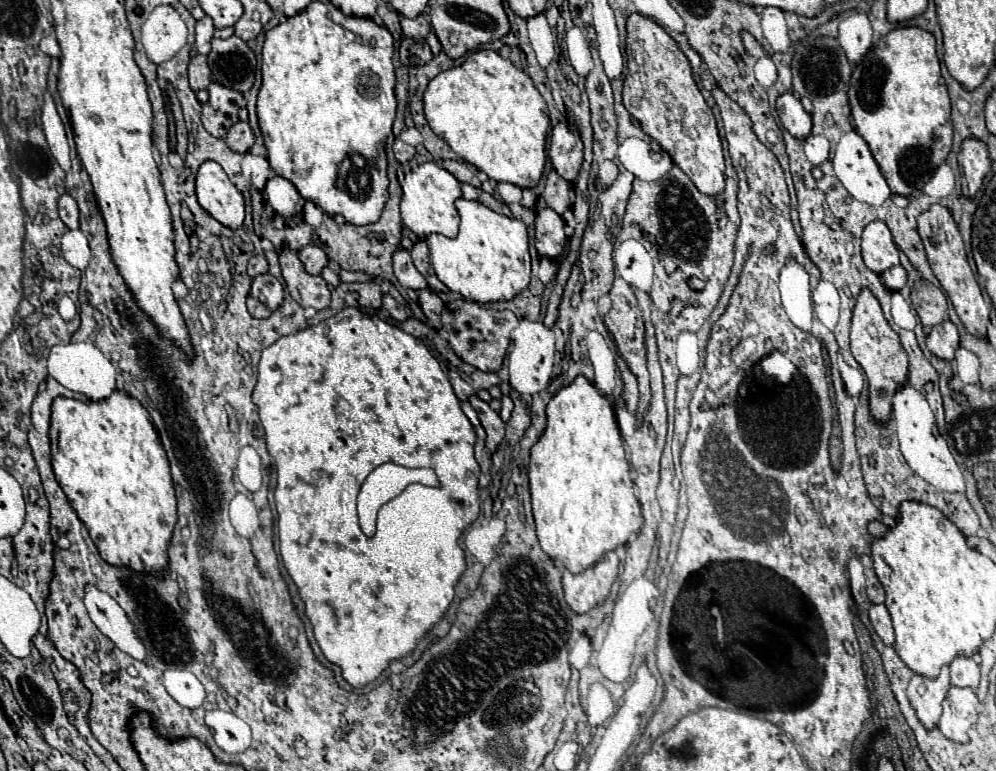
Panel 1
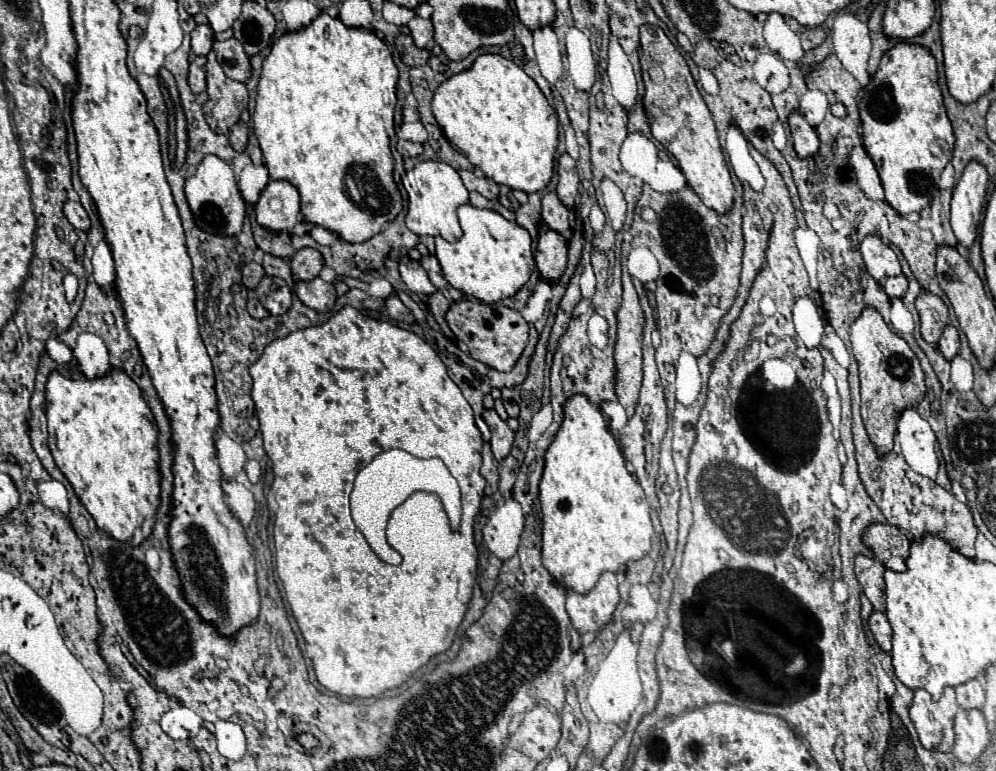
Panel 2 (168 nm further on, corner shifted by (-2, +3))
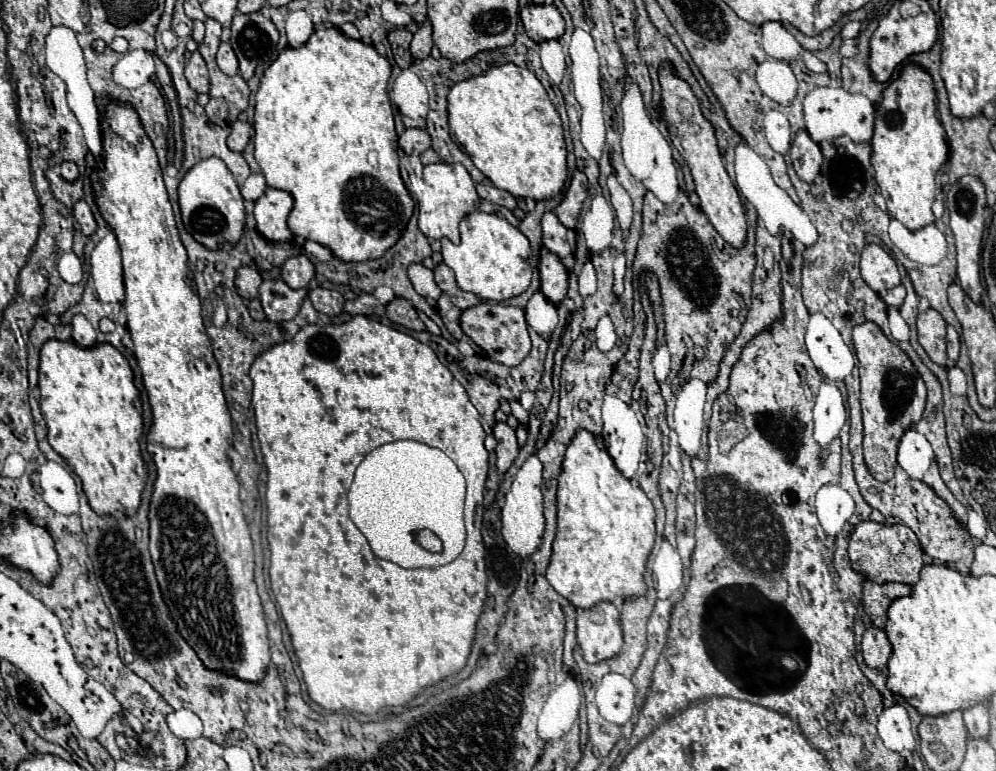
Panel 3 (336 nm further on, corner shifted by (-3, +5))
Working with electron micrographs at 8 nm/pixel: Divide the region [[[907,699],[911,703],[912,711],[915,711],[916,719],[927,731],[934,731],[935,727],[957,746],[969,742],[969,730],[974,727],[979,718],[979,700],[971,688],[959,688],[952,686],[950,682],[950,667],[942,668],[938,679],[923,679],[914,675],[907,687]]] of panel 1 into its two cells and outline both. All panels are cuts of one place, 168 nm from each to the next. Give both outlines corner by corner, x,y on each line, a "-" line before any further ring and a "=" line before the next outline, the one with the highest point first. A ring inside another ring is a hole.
950,667
942,668
938,679
923,679
914,675
907,687
907,699
915,711
916,719
927,731
938,727
943,709
942,704
952,686
950,682
=
951,686
942,704
943,713
938,722
938,730
957,746
967,744
967,732
976,725
979,718
979,705
973,689

